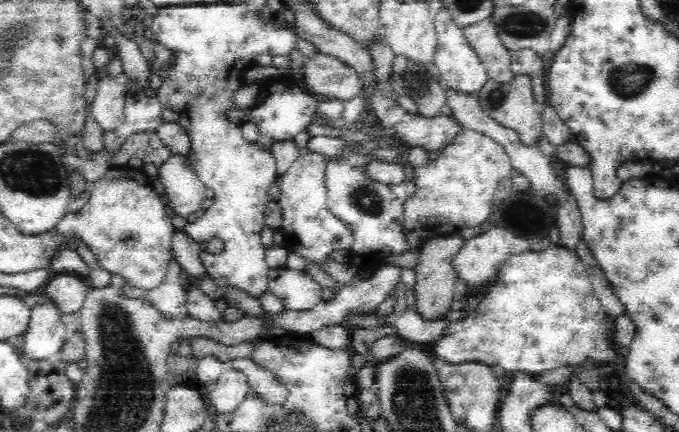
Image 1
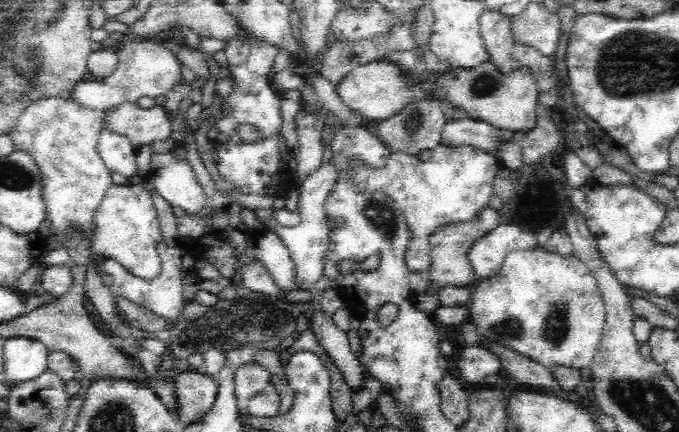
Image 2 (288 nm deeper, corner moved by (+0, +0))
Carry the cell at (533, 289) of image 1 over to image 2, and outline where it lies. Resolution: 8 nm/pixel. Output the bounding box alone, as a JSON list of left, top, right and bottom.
[468,250,606,370]

